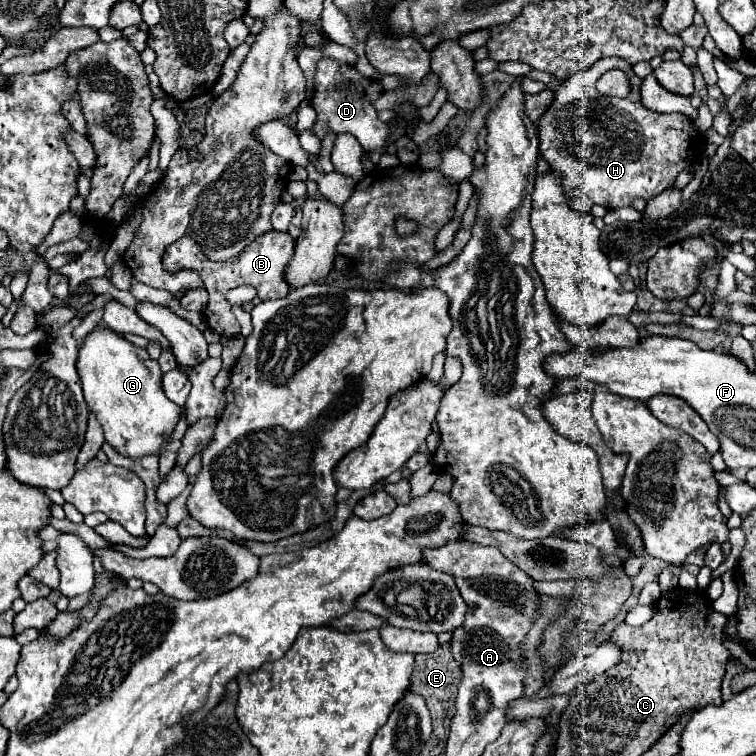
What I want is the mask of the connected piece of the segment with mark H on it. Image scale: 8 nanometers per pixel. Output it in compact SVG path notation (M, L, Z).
M604 57L594 63L592 67L615 67L621 69L628 76L630 94L626 98L612 98L596 92L594 88L586 88L582 82L582 71L562 82L556 90L554 102L538 120L538 136L540 136L540 154L550 164L552 172L556 172L562 180L562 188L566 198L584 196L592 204L600 204L604 208L620 208L630 206L632 200L654 198L666 188L670 188L676 176L688 168L696 156L700 158L702 150L702 136L696 132L690 118L680 112L660 114L646 110L640 102L640 78L634 78L631 65L617 57Z

